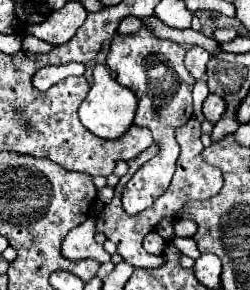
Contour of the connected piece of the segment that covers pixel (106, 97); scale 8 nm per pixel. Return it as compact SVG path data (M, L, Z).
M97 64L93 68L93 86L91 86L87 98L79 106L81 124L101 138L119 138L133 124L135 110L137 110L135 94L129 88L117 84L117 80L113 80L113 76L109 74L105 64Z

